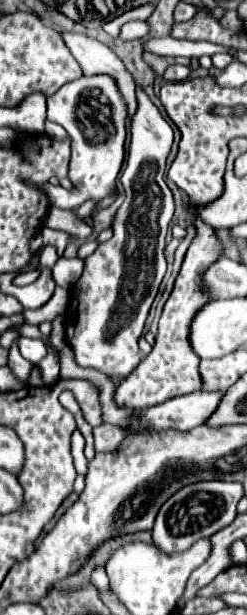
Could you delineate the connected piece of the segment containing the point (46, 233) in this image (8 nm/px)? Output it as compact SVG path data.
M44 227L42 229L43 234L43 244L52 245L57 249L57 254L59 257L63 255L64 249L62 249L62 236L69 236L68 233L63 231L52 230L50 228Z

